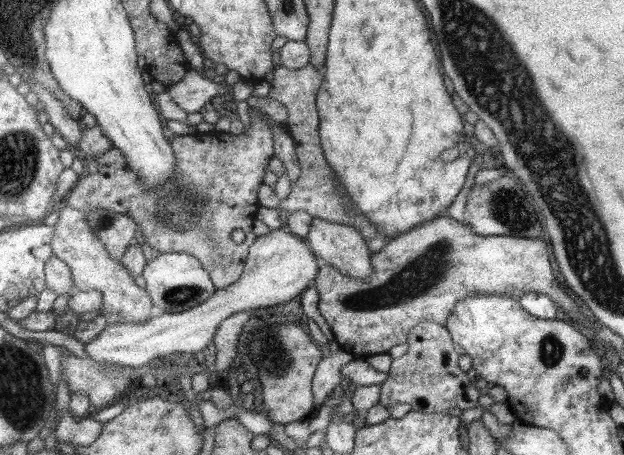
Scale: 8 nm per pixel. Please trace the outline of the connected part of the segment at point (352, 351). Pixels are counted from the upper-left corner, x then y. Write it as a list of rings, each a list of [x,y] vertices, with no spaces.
[[[443,215],[427,222],[421,222],[405,232],[399,232],[378,252],[372,253],[370,261],[373,274],[369,274],[363,280],[343,275],[338,268],[326,264],[318,269],[318,275],[315,275],[312,283],[318,294],[319,314],[331,328],[334,341],[337,342],[340,350],[349,353],[355,359],[386,354],[391,347],[406,343],[406,336],[419,321],[431,321],[445,326],[455,303],[467,296],[473,296],[473,294],[495,294],[518,300],[527,292],[542,293],[553,300],[561,317],[575,322],[577,325],[581,325],[581,323],[585,325],[585,317],[579,315],[573,301],[561,291],[555,277],[551,275],[547,245],[540,237],[475,235],[473,229],[463,221],[458,222]]]

